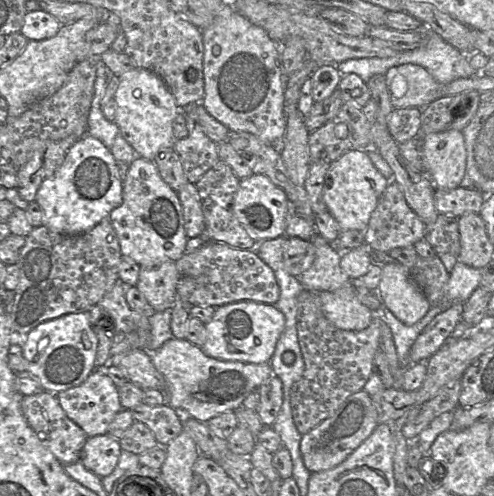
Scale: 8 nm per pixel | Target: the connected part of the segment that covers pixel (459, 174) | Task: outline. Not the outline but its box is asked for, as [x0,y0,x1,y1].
[422,130,467,189]

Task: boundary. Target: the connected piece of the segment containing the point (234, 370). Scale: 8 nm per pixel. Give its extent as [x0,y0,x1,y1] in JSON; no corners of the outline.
[150,338,272,422]

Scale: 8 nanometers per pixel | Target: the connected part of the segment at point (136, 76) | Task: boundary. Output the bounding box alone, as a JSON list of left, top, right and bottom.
[114,67,179,161]

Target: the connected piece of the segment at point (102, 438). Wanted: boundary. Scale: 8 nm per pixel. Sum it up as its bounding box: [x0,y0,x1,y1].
[81,434,121,478]

